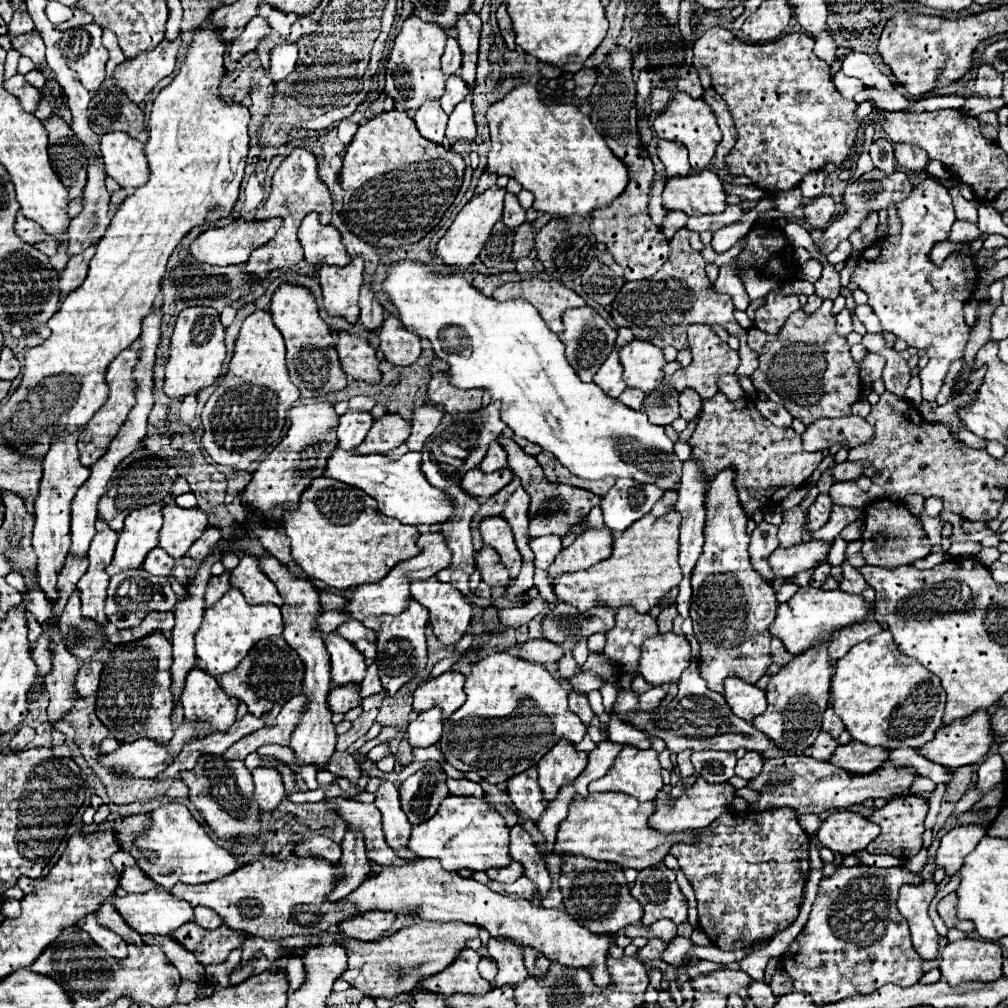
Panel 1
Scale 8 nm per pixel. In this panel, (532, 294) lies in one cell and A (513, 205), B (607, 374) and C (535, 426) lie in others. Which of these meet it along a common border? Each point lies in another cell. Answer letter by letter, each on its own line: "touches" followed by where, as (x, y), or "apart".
A: apart
B: apart
C: touches (533, 307)

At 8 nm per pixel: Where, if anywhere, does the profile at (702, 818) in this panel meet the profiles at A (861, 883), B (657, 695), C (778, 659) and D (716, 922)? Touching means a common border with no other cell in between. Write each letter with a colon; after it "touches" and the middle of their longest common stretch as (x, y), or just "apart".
A: apart
B: apart
C: apart
D: touches (712, 821)

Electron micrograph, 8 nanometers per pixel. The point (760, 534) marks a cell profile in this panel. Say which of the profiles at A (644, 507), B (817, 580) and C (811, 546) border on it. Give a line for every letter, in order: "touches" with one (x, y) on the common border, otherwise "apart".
A: apart
B: apart
C: touches (769, 562)

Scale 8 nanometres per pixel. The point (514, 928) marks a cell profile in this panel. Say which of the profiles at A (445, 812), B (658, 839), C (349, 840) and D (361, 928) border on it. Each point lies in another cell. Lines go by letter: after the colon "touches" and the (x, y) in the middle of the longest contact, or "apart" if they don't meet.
A: touches (439, 861)
B: touches (550, 908)
C: touches (353, 890)
D: touches (377, 910)

